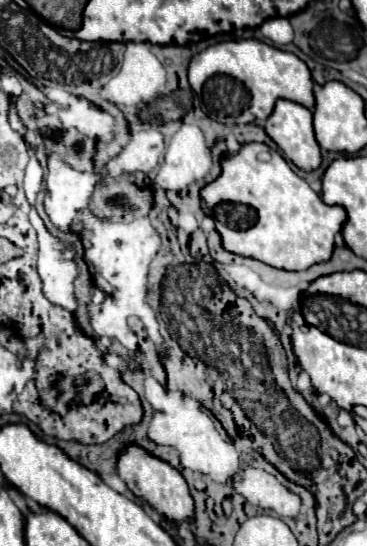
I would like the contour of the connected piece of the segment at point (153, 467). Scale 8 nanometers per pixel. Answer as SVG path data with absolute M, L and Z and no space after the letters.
M128 443L120 455L118 455L118 475L126 481L128 489L138 497L138 501L152 505L162 517L166 517L170 523L180 523L184 519L192 517L192 497L188 493L188 485L178 469L174 469L168 461L148 453L138 443Z

